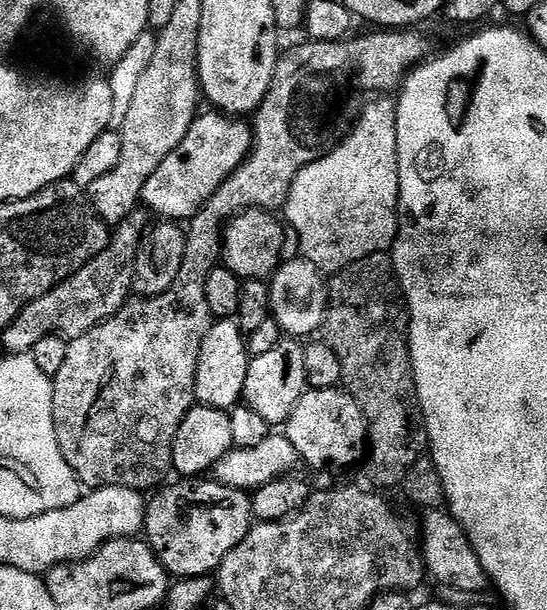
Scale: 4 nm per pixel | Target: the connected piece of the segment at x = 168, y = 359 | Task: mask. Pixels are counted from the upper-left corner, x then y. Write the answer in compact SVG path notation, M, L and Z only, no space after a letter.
M418 30L370 31L374 32L358 36L355 40L310 40L279 59L272 86L252 116L254 144L250 147L249 156L189 221L184 262L180 266L180 274L176 274L176 282L172 282L170 289L159 296L127 300L126 305L112 318L69 341L68 354L60 366L60 374L52 377L52 414L60 454L64 454L64 462L72 466L79 484L90 490L120 486L145 493L146 488L157 489L167 479L165 476L171 475L174 439L180 430L180 422L184 422L196 404L196 366L200 346L204 346L204 338L212 323L205 284L210 272L219 263L220 241L226 225L241 212L253 208L272 213L285 209L296 174L327 156L338 143L340 131L334 125L334 107L345 92L397 93L406 77L431 55L429 42Z

